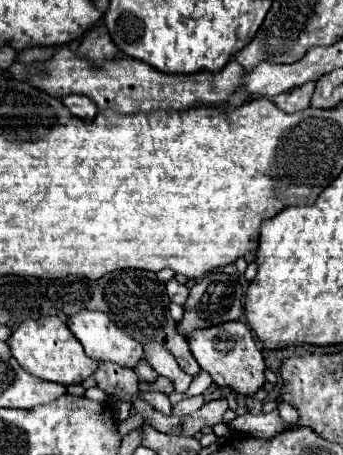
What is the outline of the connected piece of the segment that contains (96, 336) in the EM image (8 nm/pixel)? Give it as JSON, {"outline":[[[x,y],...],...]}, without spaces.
{"outline":[[[78,312],[68,318],[68,328],[94,360],[134,368],[144,358],[142,344],[124,334],[104,312]]]}

